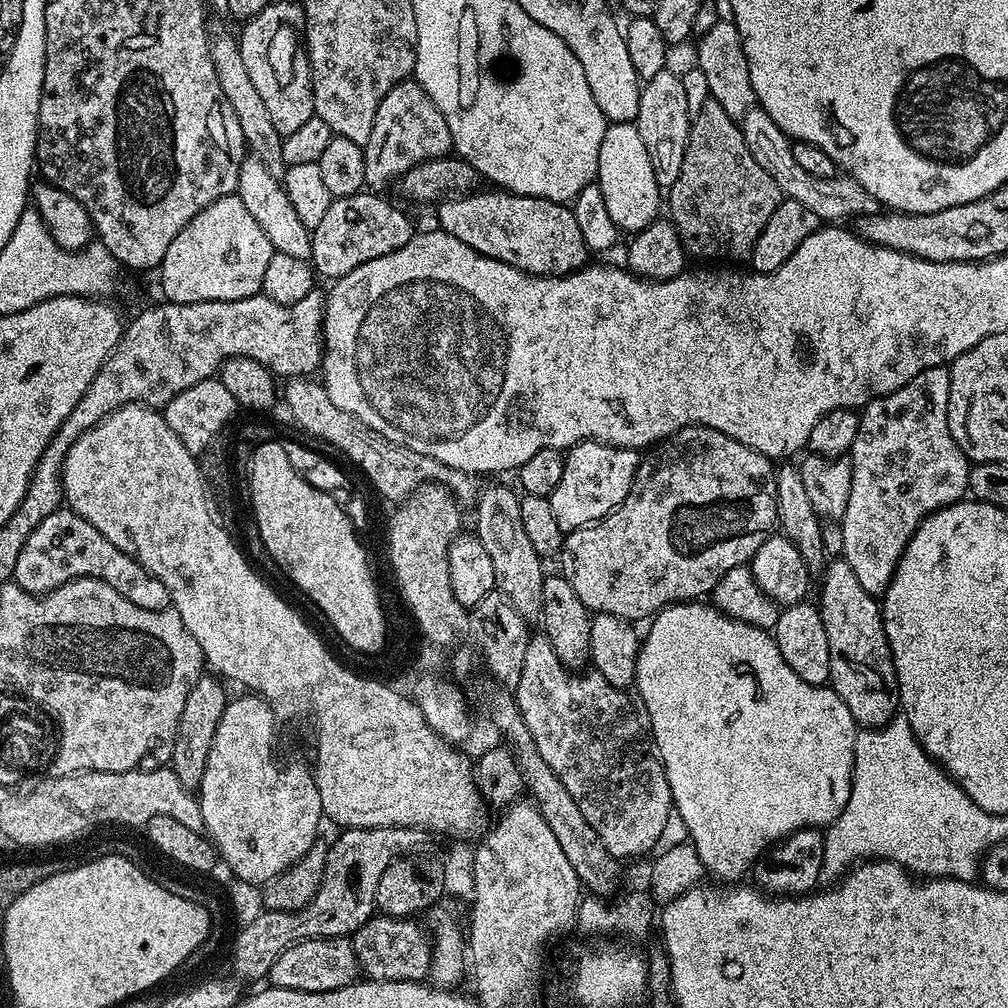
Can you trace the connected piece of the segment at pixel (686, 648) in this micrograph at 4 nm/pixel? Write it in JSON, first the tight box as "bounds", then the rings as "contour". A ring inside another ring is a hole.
{"bounds":[634,603,858,882],"contour":[[[711,603],[669,604],[667,608],[660,609],[655,616],[651,617],[648,626],[648,633],[643,633],[640,642],[640,653],[636,655],[634,692],[640,695],[640,700],[644,703],[643,715],[650,729],[650,740],[654,745],[654,751],[660,757],[660,762],[664,765],[664,773],[670,782],[672,803],[686,822],[688,840],[696,848],[705,873],[709,877],[712,875],[724,880],[720,882],[739,881],[736,879],[744,871],[745,875],[755,865],[759,856],[764,855],[773,844],[780,843],[785,836],[791,836],[800,828],[823,829],[834,823],[838,814],[846,810],[846,802],[850,802],[854,742],[858,731],[856,719],[850,714],[850,710],[846,710],[846,702],[838,698],[836,691],[830,686],[802,682],[802,678],[798,678],[798,674],[794,674],[794,670],[786,666],[786,658],[782,658],[782,650],[778,650],[776,637],[771,631],[755,628],[746,622],[738,622]]]}

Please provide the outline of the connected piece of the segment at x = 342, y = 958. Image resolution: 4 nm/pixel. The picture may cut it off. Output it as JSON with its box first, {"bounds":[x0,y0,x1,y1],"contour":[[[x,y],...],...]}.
{"bounds":[266,936,360,992],"contour":[[[325,936],[318,940],[303,940],[286,949],[270,966],[266,980],[271,987],[303,992],[329,992],[357,983],[360,963],[354,954],[351,939],[346,936]]]}

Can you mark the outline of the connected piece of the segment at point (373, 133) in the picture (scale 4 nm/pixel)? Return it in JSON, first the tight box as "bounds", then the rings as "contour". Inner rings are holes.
{"bounds":[362,78,453,190],"contour":[[[409,78],[400,84],[395,84],[386,94],[386,98],[382,98],[374,118],[374,130],[370,130],[370,138],[362,147],[366,158],[364,183],[372,190],[384,190],[380,188],[386,187],[391,180],[392,183],[399,181],[400,177],[405,176],[414,166],[439,156],[447,156],[453,151],[450,126],[446,126],[446,118],[442,118],[438,106],[434,106],[430,94],[426,94],[426,90],[422,90],[422,86],[415,78]]]}

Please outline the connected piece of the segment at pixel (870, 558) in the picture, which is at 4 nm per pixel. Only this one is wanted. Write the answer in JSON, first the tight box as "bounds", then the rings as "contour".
{"bounds":[839,367,970,598],"contour":[[[947,367],[927,368],[918,373],[906,386],[894,390],[888,396],[880,396],[876,400],[869,400],[860,412],[860,425],[858,426],[858,438],[854,438],[850,459],[852,462],[852,481],[850,482],[850,502],[846,502],[846,510],[843,516],[839,517],[840,524],[840,544],[844,547],[842,558],[854,570],[855,577],[858,578],[862,590],[866,590],[870,595],[880,598],[884,591],[890,586],[892,576],[896,572],[898,562],[906,550],[912,535],[918,530],[918,526],[932,512],[937,512],[940,508],[945,508],[948,504],[955,504],[957,500],[965,499],[968,492],[968,470],[970,461],[968,455],[954,442],[950,434],[948,425],[948,403],[950,402],[950,371]]]}

